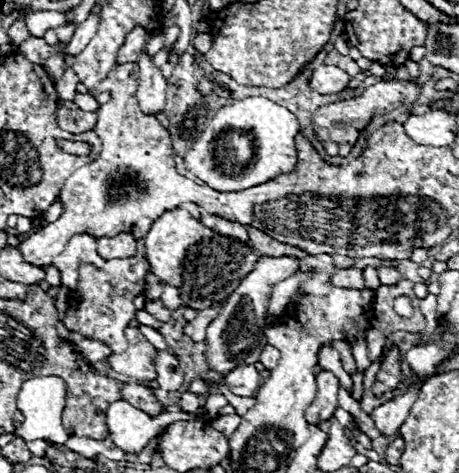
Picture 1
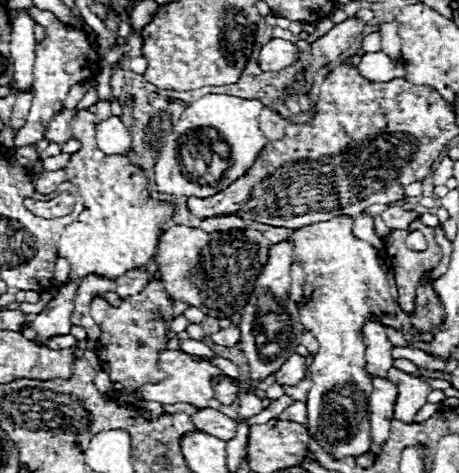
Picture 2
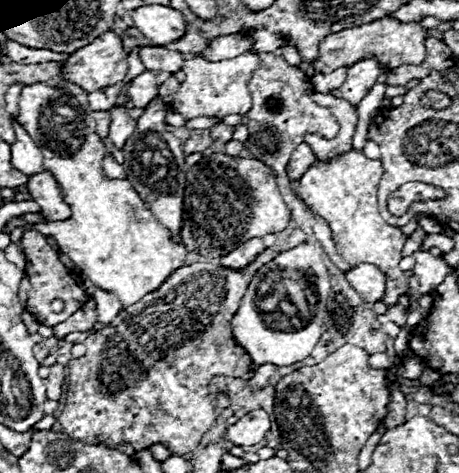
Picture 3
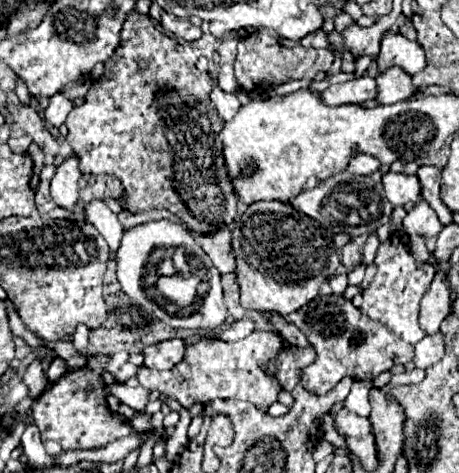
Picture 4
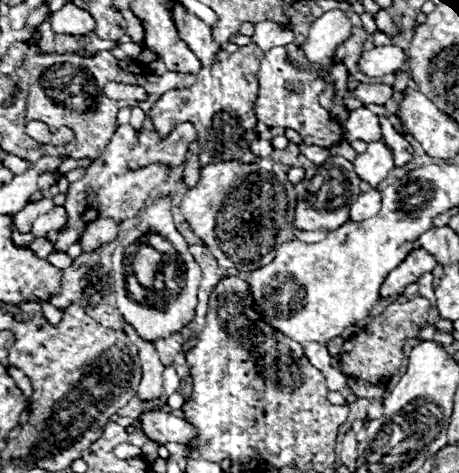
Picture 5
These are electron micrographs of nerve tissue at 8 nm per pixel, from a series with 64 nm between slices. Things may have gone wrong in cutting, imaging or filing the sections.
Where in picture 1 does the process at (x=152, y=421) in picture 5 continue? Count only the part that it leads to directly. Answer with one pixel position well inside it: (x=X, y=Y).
(x=329, y=79)

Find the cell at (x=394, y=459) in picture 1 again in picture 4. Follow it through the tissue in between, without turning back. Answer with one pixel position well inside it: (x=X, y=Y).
(x=381, y=6)

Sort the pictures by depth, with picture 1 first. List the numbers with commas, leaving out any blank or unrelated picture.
1, 2, 3, 4, 5

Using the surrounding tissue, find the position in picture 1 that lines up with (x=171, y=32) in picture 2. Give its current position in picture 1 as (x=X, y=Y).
(x=246, y=24)

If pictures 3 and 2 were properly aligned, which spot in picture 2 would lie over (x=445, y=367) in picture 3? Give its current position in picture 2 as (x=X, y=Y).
(x=82, y=33)

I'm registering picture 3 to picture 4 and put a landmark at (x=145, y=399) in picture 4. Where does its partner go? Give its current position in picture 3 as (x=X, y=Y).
(x=410, y=281)

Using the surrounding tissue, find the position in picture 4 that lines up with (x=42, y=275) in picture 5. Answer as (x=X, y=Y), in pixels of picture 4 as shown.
(x=101, y=363)

